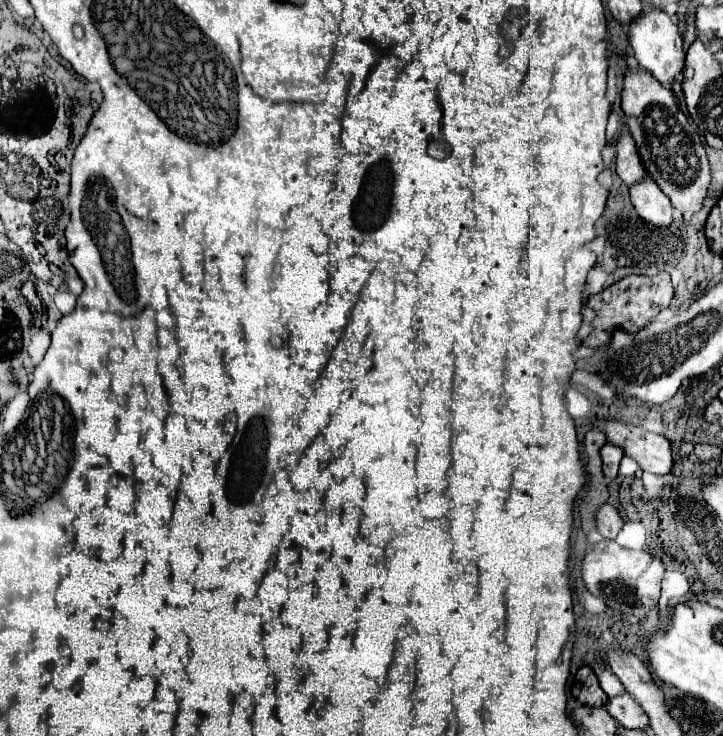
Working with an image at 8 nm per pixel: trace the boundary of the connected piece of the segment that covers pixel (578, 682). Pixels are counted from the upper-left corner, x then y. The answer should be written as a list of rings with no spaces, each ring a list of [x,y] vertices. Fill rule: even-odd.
[[[590,666],[578,668],[574,684],[572,684],[572,694],[582,704],[588,704],[588,706],[602,706],[608,700],[608,696],[602,692],[602,688],[598,684],[598,678],[592,672]]]

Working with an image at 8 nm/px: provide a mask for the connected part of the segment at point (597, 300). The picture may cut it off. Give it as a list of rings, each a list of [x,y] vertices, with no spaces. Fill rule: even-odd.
[[[666,272],[656,274],[656,276],[636,276],[636,274],[624,276],[620,282],[614,282],[612,286],[608,286],[602,292],[588,298],[586,306],[596,312],[596,318],[592,320],[590,336],[584,338],[582,344],[588,348],[602,346],[604,342],[608,342],[612,330],[616,330],[616,328],[624,328],[630,334],[634,334],[636,330],[646,326],[650,320],[654,320],[660,310],[668,308],[672,298],[674,298],[674,286]]]

